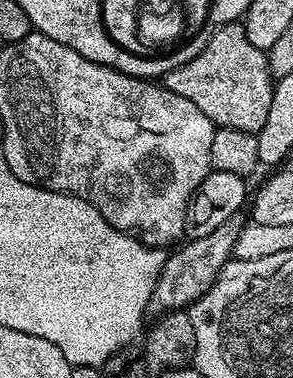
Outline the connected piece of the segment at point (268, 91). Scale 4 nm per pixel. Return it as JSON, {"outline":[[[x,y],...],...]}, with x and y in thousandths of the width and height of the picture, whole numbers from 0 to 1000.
{"outline":[[[819,58],[765,63],[720,90],[727,95],[713,93],[696,108],[696,130],[662,153],[648,153],[648,164],[570,190],[553,206],[553,220],[580,241],[621,249],[621,259],[662,270],[676,291],[689,291],[689,302],[703,302],[703,312],[717,312],[717,323],[737,339],[795,339],[863,354],[887,349],[908,323],[908,302],[922,294],[935,220],[935,204],[915,180],[911,135],[857,116],[853,101],[840,101],[829,61]]]}

